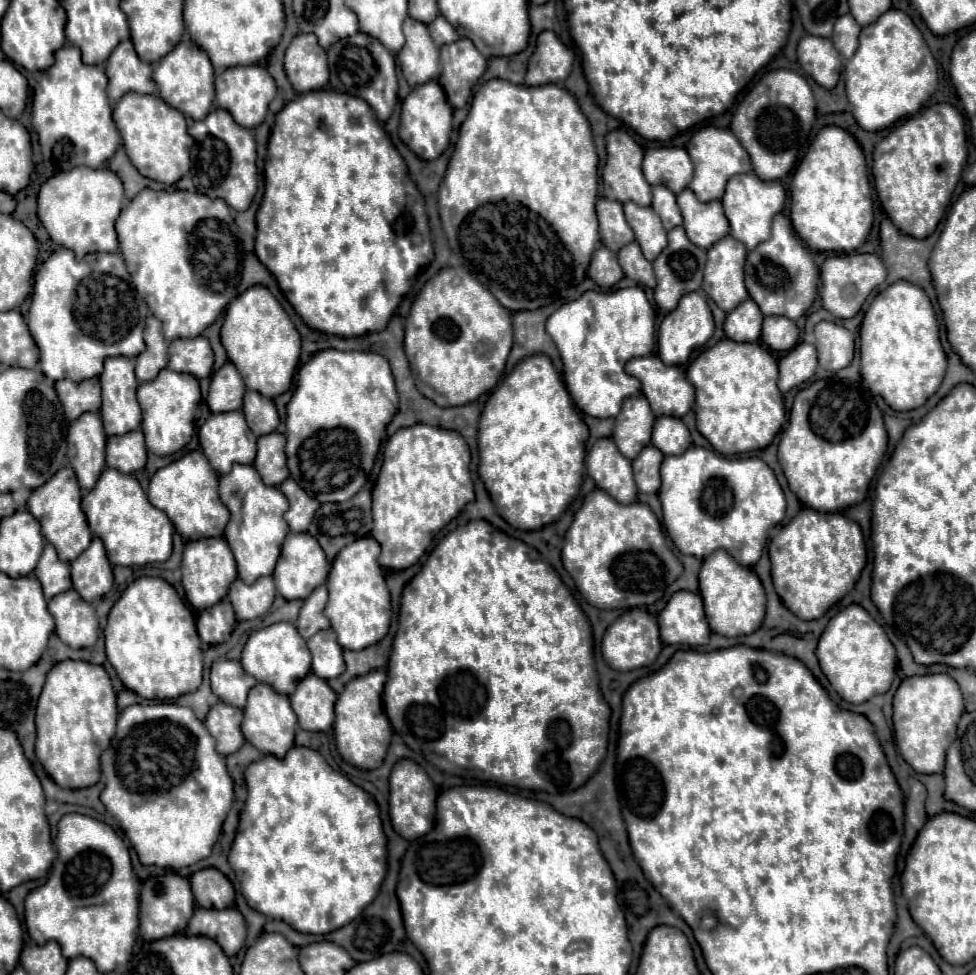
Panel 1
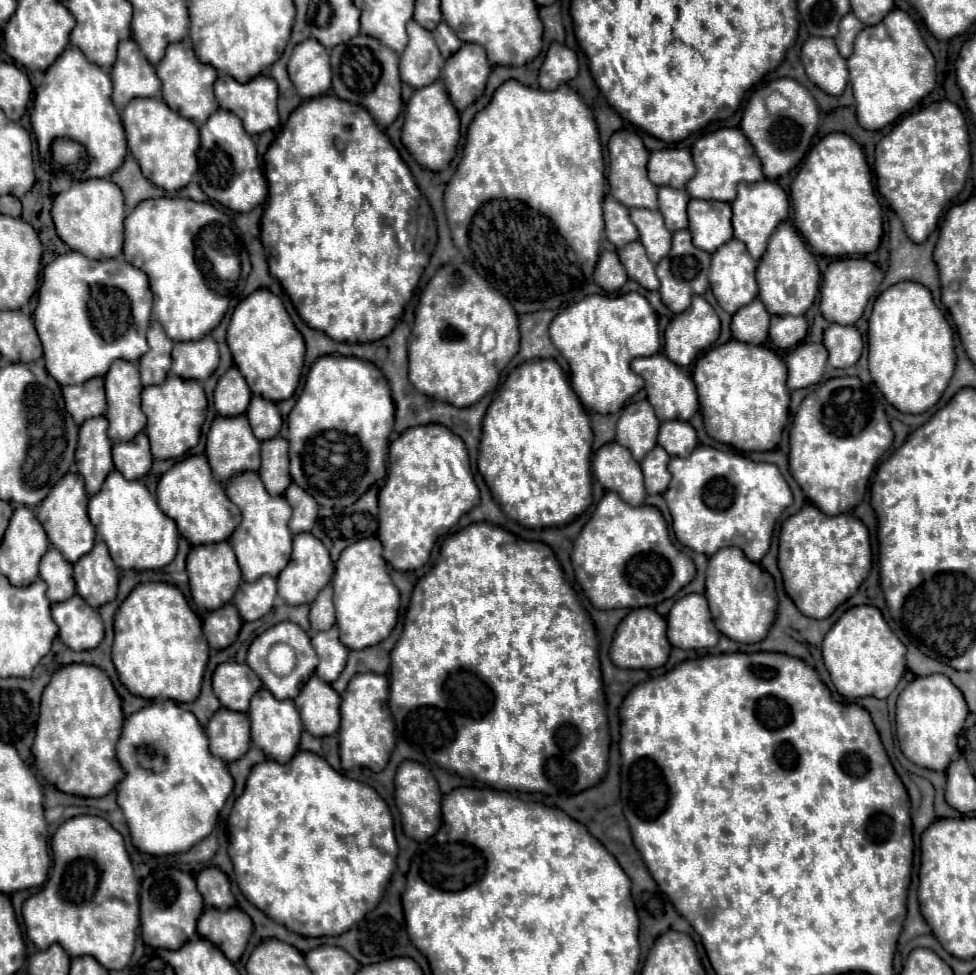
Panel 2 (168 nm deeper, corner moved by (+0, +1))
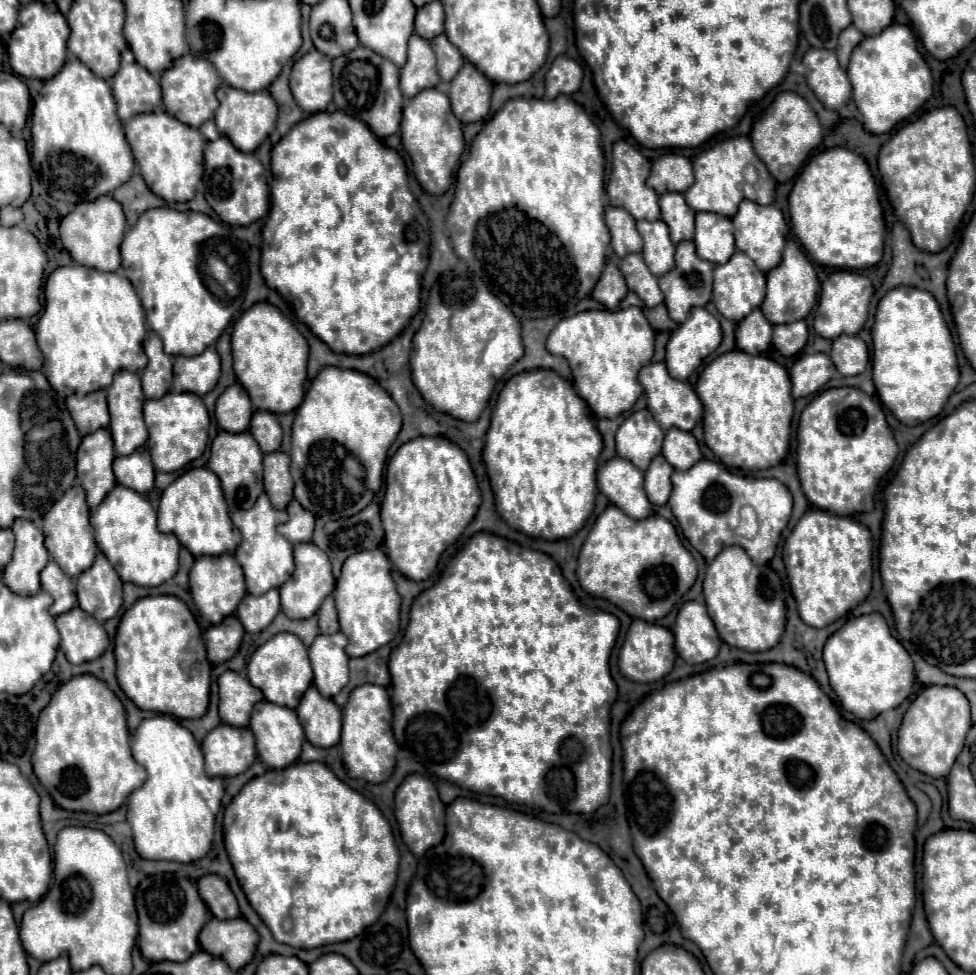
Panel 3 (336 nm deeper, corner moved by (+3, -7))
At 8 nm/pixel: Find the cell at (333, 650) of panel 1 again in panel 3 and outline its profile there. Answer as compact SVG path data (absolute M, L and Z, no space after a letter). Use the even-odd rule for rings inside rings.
M342 633L336 635L318 635L314 639L314 643L310 645L308 653L310 653L310 661L312 661L312 669L314 669L314 685L322 695L334 697L346 683L348 683L348 655L344 651L346 647L346 637Z

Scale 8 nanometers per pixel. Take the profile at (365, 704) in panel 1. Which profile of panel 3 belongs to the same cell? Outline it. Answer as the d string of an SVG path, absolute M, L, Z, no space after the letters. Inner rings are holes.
M364 685L356 687L350 693L348 703L342 709L344 723L342 723L342 761L350 777L364 779L368 783L382 783L392 775L394 761L396 761L396 739L392 735L392 707L390 695L384 687Z

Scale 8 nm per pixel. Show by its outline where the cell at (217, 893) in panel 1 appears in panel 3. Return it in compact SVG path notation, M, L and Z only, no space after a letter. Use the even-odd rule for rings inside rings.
M204 875L198 881L198 891L216 919L234 919L240 915L236 897L232 895L228 883L222 877Z

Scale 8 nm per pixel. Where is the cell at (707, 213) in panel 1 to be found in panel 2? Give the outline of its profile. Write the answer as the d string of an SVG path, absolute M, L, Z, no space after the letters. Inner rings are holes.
M689 201L689 231L695 247L715 253L727 239L733 239L731 205L723 201Z

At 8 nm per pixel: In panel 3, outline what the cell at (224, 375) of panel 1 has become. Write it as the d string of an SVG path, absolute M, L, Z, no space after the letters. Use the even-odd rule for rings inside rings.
M240 383L226 387L216 401L216 421L224 431L244 431L252 417L252 403Z

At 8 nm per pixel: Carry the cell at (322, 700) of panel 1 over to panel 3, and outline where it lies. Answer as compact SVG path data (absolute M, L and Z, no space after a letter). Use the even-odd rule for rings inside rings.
M314 685L304 693L296 713L304 727L306 739L314 747L332 747L340 741L342 711L330 697L320 695Z

